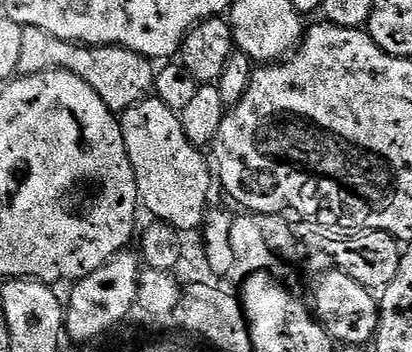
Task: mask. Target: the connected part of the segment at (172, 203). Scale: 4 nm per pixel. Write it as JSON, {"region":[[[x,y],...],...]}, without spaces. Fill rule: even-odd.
{"region":[[[147,98],[121,113],[120,123],[126,152],[130,156],[130,165],[134,171],[134,180],[138,183],[141,207],[145,211],[147,208],[154,215],[151,217],[155,221],[170,224],[173,228],[201,229],[208,215],[206,203],[210,200],[210,168],[206,165],[205,158],[201,156],[203,153],[187,138],[179,113],[166,105],[163,100]]]}

